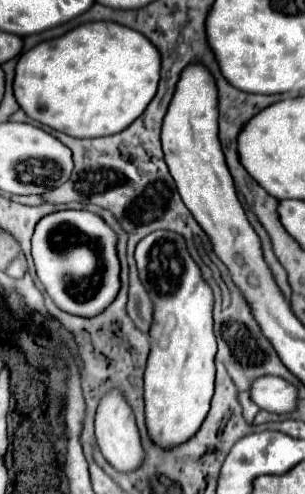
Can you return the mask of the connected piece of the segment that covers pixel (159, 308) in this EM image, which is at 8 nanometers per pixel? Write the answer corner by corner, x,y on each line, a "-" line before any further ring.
153,231
145,239
139,241
135,249
135,261
139,267
139,279
145,285
151,301
153,301
153,323
149,329
151,353
145,369
145,417
151,439
157,445
171,447
187,441
187,437
195,435
199,423
209,411
209,401
213,397
215,383
215,353
217,339
213,331
213,289
203,279
199,265
191,259
185,237
175,231

